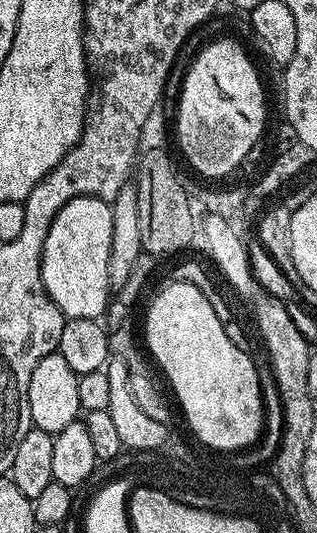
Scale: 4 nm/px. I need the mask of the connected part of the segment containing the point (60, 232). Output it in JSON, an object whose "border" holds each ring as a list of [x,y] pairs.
{"border":[[[76,198],[63,208],[55,216],[51,228],[45,237],[43,244],[43,256],[41,257],[41,275],[45,291],[49,298],[55,300],[55,304],[65,314],[66,319],[71,318],[95,318],[100,319],[106,313],[111,301],[111,287],[107,276],[107,260],[111,252],[111,205],[98,198]]]}

